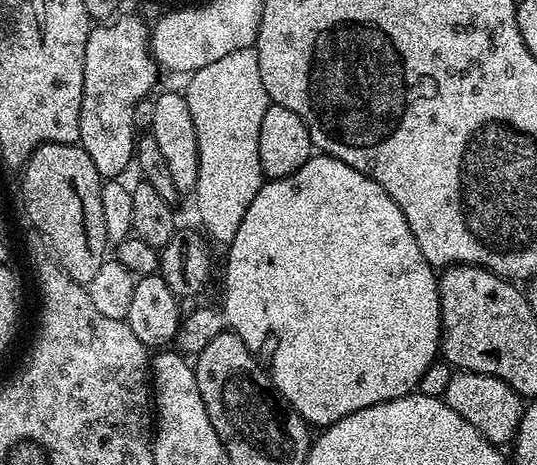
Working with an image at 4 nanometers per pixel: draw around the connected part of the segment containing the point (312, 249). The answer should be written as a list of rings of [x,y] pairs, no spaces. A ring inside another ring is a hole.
[[[326,154],[312,155],[311,159],[293,174],[280,180],[267,180],[263,188],[253,198],[245,218],[241,218],[241,227],[233,234],[233,242],[226,249],[227,273],[223,276],[223,320],[228,329],[233,330],[245,342],[251,352],[258,353],[259,347],[266,342],[267,336],[275,335],[275,349],[271,352],[269,375],[275,388],[297,410],[308,425],[326,426],[353,414],[365,410],[374,404],[410,396],[418,389],[421,374],[430,366],[441,352],[441,313],[439,310],[439,281],[436,269],[425,258],[405,214],[385,194],[385,190],[373,178],[353,170],[336,156]]]

